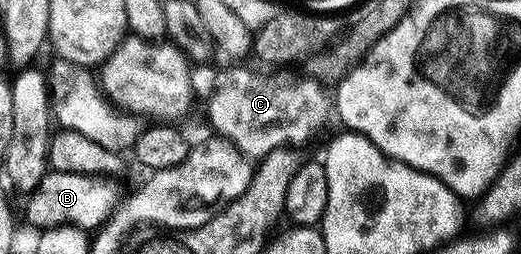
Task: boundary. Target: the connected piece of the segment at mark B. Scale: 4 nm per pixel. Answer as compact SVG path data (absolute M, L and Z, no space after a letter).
M49 171L41 179L37 188L30 190L27 201L27 221L31 225L36 225L36 230L56 229L58 225L76 225L78 229L95 231L100 226L106 224L114 212L121 194L114 189L112 182L107 179L97 178L85 173L57 173Z

